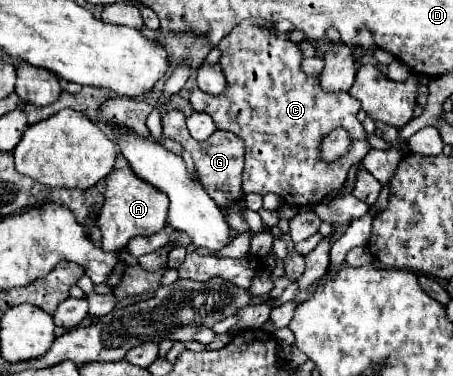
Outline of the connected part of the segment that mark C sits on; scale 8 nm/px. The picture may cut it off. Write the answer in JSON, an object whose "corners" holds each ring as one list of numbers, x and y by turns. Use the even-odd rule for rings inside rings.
{"corners":[[259,18,243,20,241,24,235,26,235,30,231,30,217,44,217,48,221,50,219,66,223,68,223,72,227,76,225,92,221,96,211,96,211,94,203,94,201,90,191,90,189,102,193,104,193,110,203,110,203,112,211,114,217,128,229,130,245,140,245,170,243,170,243,192,245,194,275,192,289,206,313,206,313,204,319,204,329,192,343,188,351,166,361,162,363,156,371,150,371,146,365,138,367,134,363,130,363,124,357,120,361,102,357,98,349,96,347,92,343,92,343,94,323,92,317,76,307,76,301,72,303,58,299,54,297,44,287,42,287,34,269,34,269,32,261,30,259,28,261,24,267,26,269,22,259,20],[337,126,343,126,349,132,353,146,337,162,325,164,319,158,319,142,325,132,331,132]]}

